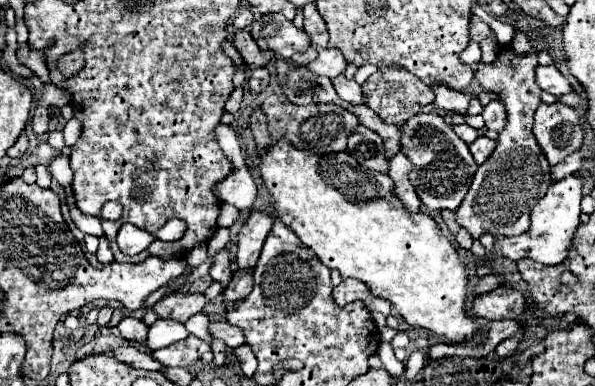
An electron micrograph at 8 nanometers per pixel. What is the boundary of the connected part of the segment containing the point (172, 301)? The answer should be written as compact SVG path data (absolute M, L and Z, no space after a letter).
M172 292L154 304L154 312L160 318L172 318L178 322L186 322L192 314L202 312L208 302L210 300L206 298L206 294L200 294L200 292L196 292L196 294Z

